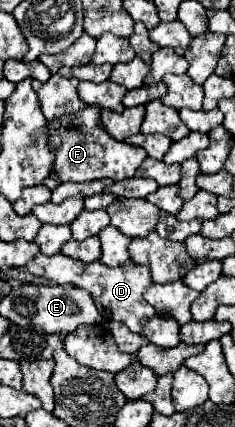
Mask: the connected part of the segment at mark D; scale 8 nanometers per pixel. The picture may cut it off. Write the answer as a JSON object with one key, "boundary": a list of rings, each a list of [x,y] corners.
{"boundary":[[[61,253],[45,257],[45,255],[35,255],[35,259],[31,259],[31,263],[27,263],[27,269],[31,275],[47,279],[51,283],[57,285],[73,285],[73,287],[83,287],[91,293],[99,313],[107,319],[115,319],[125,323],[133,333],[141,333],[143,325],[155,317],[155,309],[143,299],[145,289],[153,283],[151,279],[151,271],[145,265],[137,265],[133,261],[127,261],[123,267],[111,269],[107,265],[103,265],[101,261],[93,261],[93,263],[83,263],[71,257],[65,257]]]}

